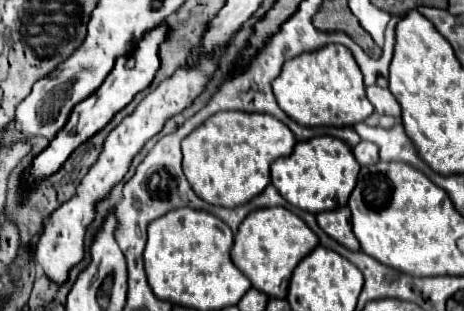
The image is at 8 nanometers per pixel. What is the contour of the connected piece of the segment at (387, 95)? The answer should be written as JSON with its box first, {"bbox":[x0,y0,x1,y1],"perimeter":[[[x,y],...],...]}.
{"bbox":[366,85,400,117],"perimeter":[[[370,85],[370,87],[366,87],[366,97],[370,99],[370,103],[374,105],[374,109],[378,113],[394,115],[394,117],[400,115],[400,103],[394,99],[390,89],[384,89],[384,87],[378,87],[378,85]]]}

